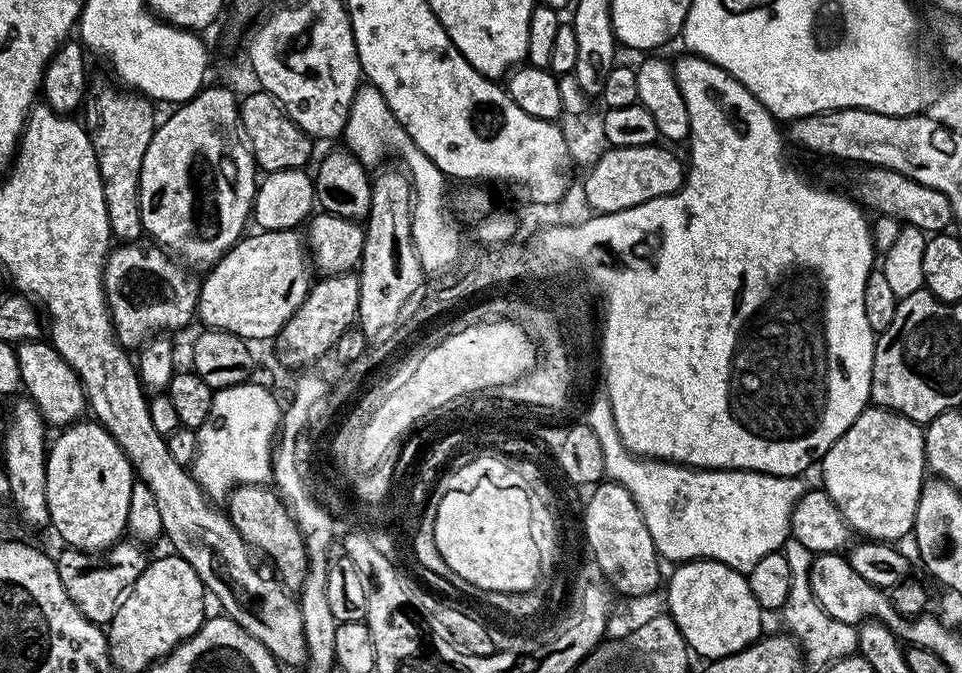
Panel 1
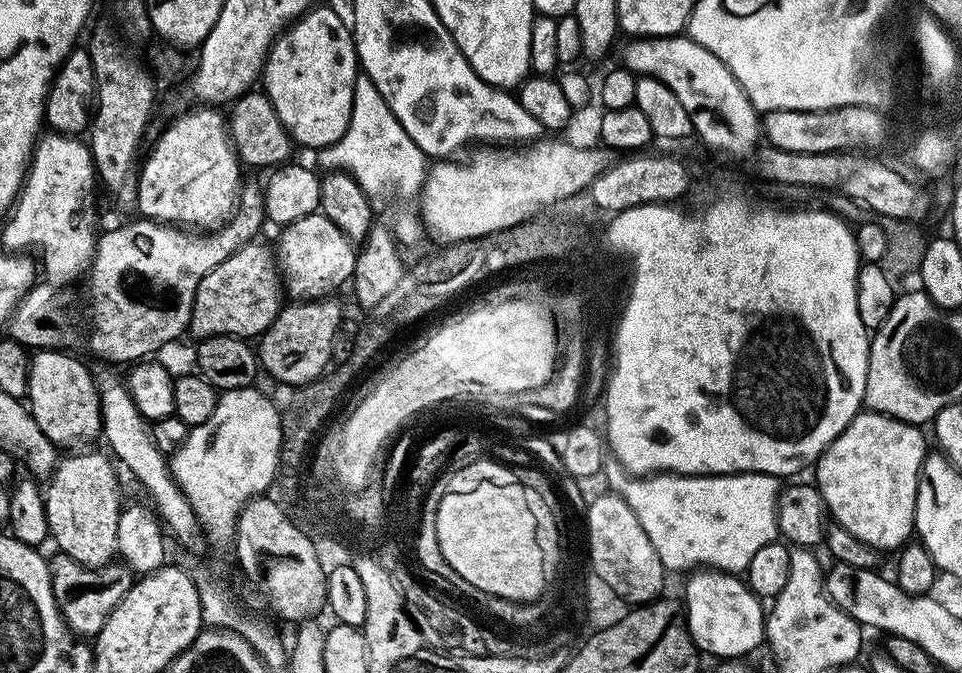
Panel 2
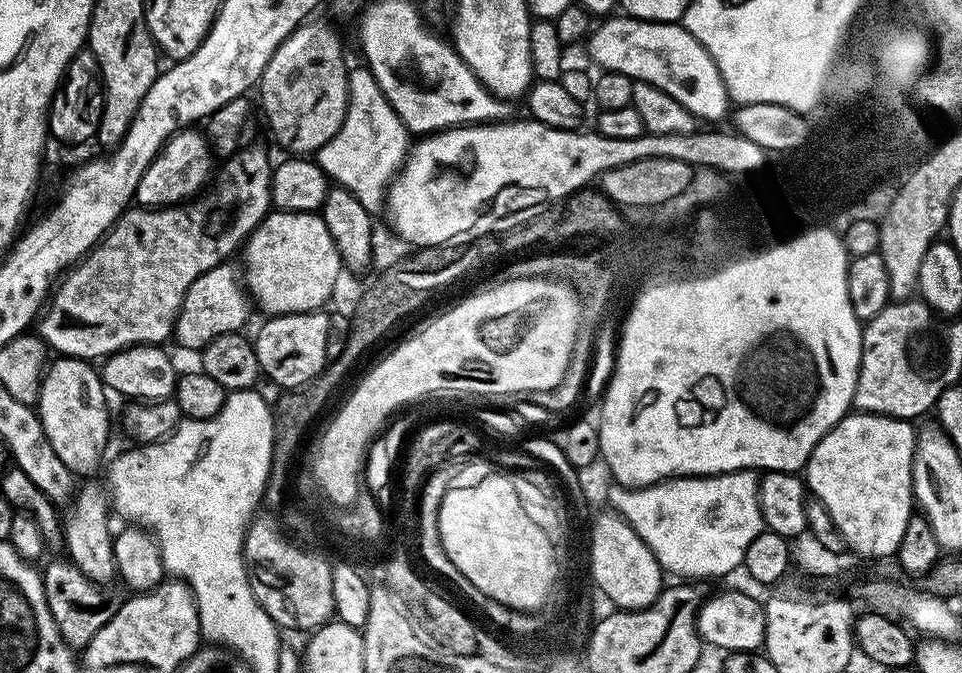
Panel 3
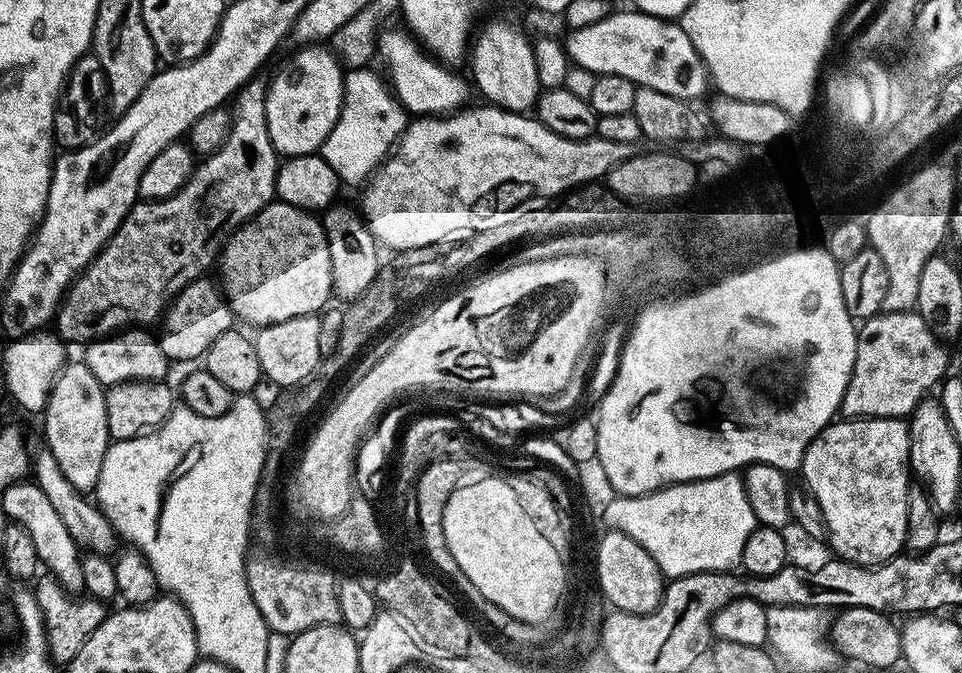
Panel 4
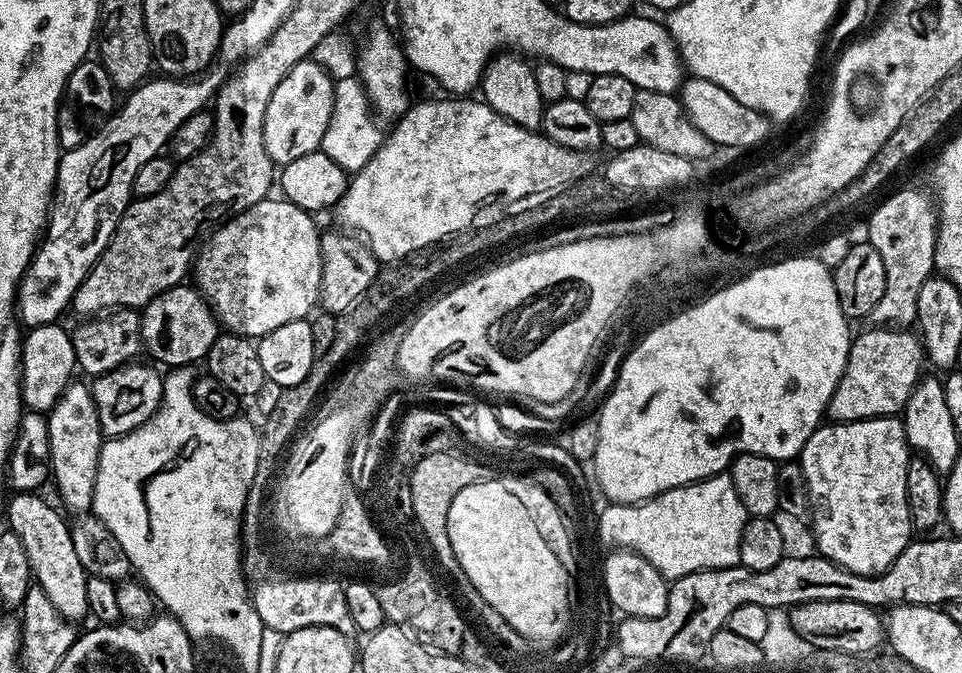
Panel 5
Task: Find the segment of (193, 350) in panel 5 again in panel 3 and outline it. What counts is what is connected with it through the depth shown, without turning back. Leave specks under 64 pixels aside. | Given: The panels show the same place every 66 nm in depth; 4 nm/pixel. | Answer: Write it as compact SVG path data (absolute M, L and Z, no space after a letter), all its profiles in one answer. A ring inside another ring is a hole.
M232 262L220 264L217 268L206 270L186 290L184 302L176 319L174 340L184 348L203 350L214 338L225 336L231 332L240 332L243 324L248 320L248 304L250 297L242 283L241 273L232 265Z

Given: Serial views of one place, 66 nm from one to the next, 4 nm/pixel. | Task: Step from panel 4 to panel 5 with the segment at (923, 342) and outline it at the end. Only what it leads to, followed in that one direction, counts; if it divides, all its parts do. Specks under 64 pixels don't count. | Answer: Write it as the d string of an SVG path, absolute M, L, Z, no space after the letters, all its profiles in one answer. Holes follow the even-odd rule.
M872 326L869 329L848 345L848 361L828 403L826 416L829 421L849 424L855 420L903 413L914 386L925 371L926 353L915 331L897 330L892 326Z

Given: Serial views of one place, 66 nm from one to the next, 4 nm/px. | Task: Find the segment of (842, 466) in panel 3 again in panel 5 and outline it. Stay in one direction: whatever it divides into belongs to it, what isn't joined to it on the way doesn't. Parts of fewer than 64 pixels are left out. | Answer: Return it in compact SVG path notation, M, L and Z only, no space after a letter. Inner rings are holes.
M876 416L872 420L855 420L849 424L824 422L814 430L814 434L810 434L798 462L806 478L808 501L812 503L810 525L819 555L863 576L879 576L892 565L894 558L902 554L914 536L906 498L909 459L904 421L896 416Z

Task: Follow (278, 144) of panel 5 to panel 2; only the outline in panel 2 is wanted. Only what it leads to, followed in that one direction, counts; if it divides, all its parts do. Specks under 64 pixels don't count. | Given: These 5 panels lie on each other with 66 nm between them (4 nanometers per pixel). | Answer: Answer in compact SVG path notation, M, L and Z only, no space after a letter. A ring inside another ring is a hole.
M317 6L273 40L264 62L262 88L293 141L299 147L319 150L338 143L346 134L357 75L351 27L334 9Z

